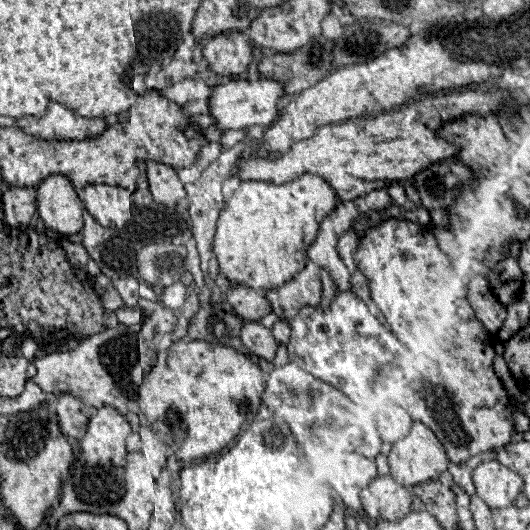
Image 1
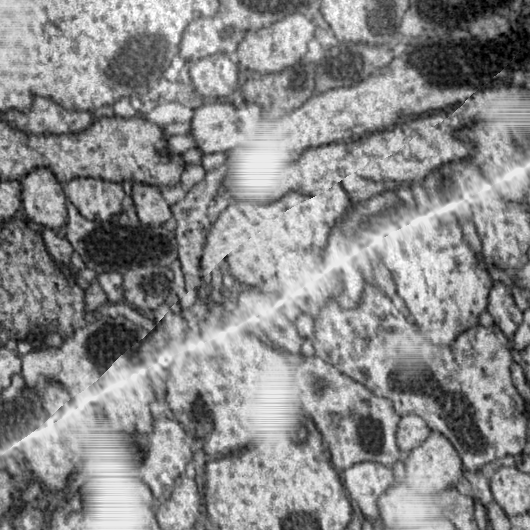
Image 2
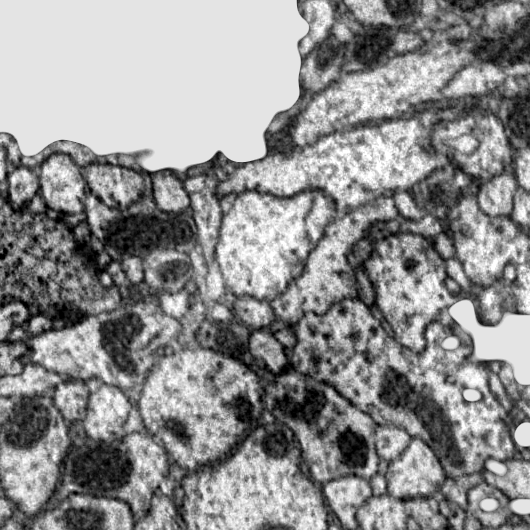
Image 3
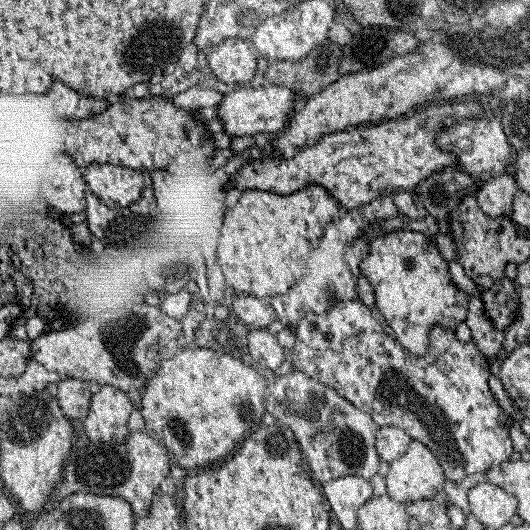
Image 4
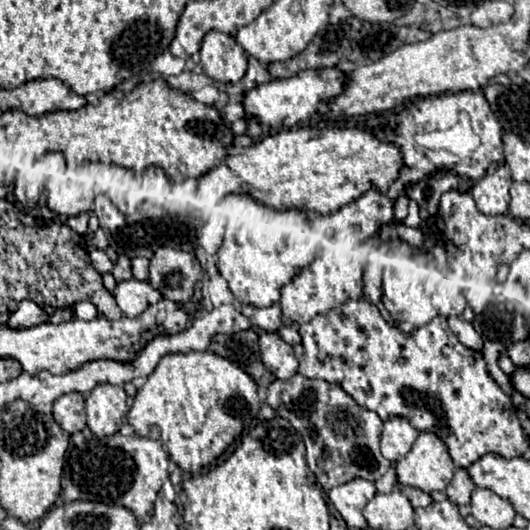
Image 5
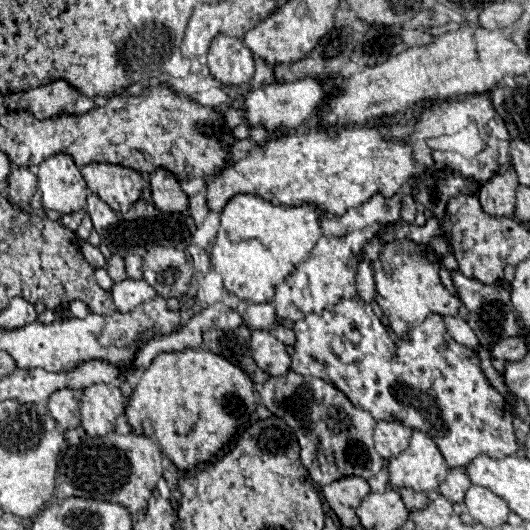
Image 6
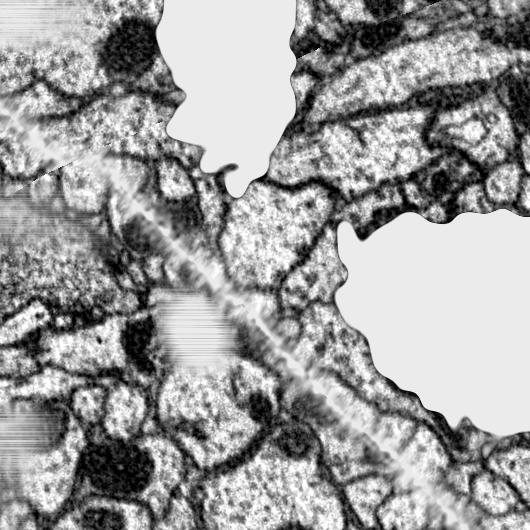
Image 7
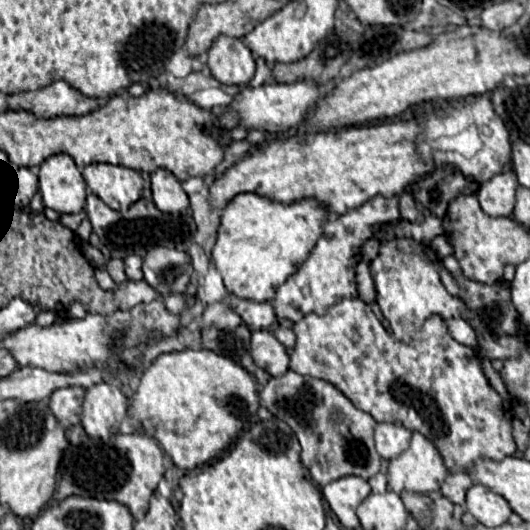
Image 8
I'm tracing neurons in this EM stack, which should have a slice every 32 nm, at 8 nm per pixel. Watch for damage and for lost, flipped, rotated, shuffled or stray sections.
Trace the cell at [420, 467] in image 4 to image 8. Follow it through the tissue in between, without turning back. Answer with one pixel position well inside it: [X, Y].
[420, 470]

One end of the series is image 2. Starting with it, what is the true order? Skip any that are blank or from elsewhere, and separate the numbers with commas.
2, 1, 4, 3, 7, 8, 6, 5

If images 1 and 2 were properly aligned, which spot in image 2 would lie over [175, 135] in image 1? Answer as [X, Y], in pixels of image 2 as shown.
[160, 157]

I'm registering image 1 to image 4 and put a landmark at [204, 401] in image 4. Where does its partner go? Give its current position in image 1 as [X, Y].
[199, 393]

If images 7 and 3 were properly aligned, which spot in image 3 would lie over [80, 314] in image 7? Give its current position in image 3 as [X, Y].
[60, 313]

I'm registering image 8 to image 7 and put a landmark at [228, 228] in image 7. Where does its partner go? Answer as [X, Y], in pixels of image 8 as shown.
[223, 240]

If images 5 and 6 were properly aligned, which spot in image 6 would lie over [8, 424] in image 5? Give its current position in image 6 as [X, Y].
[2, 422]

